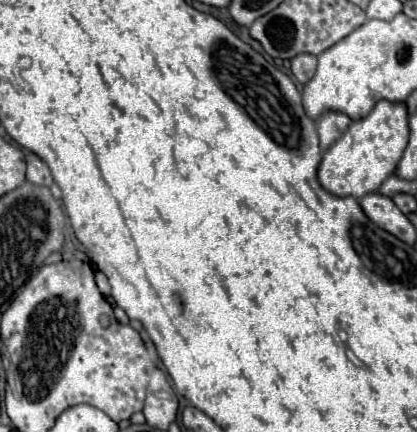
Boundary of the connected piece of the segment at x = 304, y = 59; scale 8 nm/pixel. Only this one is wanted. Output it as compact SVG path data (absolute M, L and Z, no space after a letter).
M299 53L291 59L291 73L299 83L307 83L315 75L317 57L311 53Z

